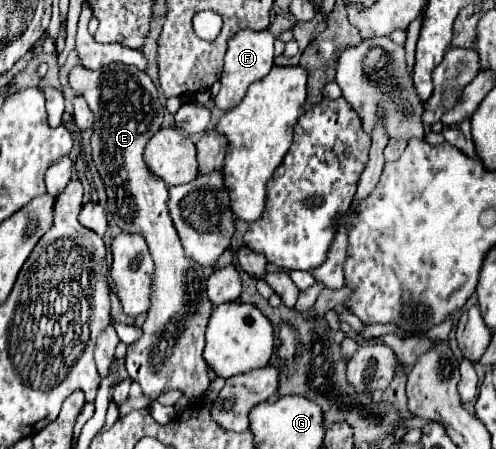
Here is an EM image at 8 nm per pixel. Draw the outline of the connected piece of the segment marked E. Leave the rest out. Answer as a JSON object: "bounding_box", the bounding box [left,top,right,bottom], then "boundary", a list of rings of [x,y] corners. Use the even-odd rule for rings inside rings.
{"bounding_box":[69,66,213,402],"boundary":[[[81,66],[71,68],[69,72],[69,86],[77,96],[83,96],[89,104],[91,112],[97,118],[97,130],[93,130],[91,148],[93,148],[93,162],[97,164],[97,170],[105,182],[107,188],[107,212],[111,220],[123,230],[123,232],[141,232],[145,240],[149,242],[149,250],[155,260],[155,292],[153,302],[147,312],[147,320],[143,324],[143,336],[129,344],[125,366],[131,376],[131,380],[141,384],[141,390],[149,402],[155,402],[159,394],[169,390],[183,390],[191,388],[191,400],[203,398],[205,390],[209,388],[207,378],[207,364],[203,360],[203,348],[205,348],[205,328],[213,310],[213,304],[209,302],[209,296],[205,292],[205,274],[201,266],[195,262],[189,262],[189,258],[183,252],[179,234],[175,230],[175,224],[169,214],[169,190],[161,178],[155,178],[149,170],[149,166],[143,160],[143,150],[147,140],[161,128],[165,108],[159,100],[159,90],[155,82],[147,76],[147,72],[137,70],[135,66],[113,66],[113,70],[101,68],[101,70],[87,70]]]}

